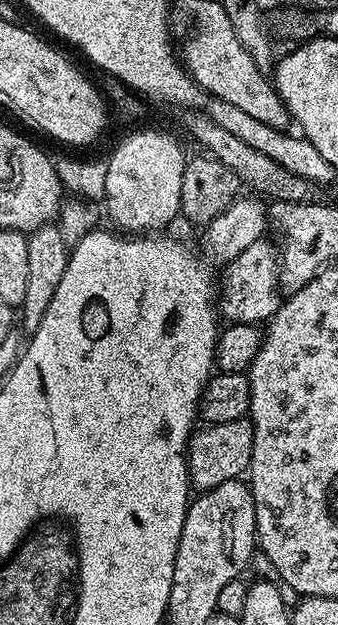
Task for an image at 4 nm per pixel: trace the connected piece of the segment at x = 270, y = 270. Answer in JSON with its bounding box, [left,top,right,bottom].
[217,238,281,324]

